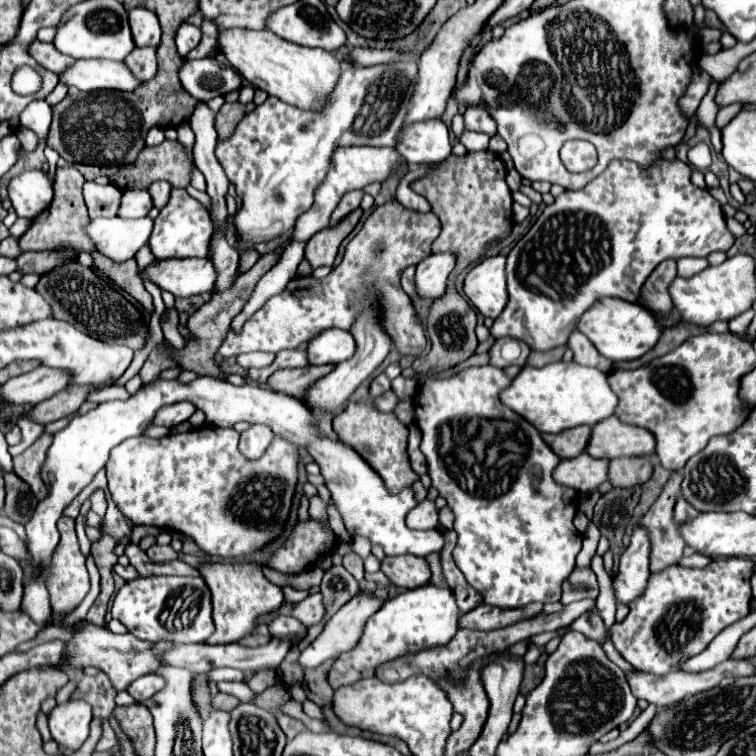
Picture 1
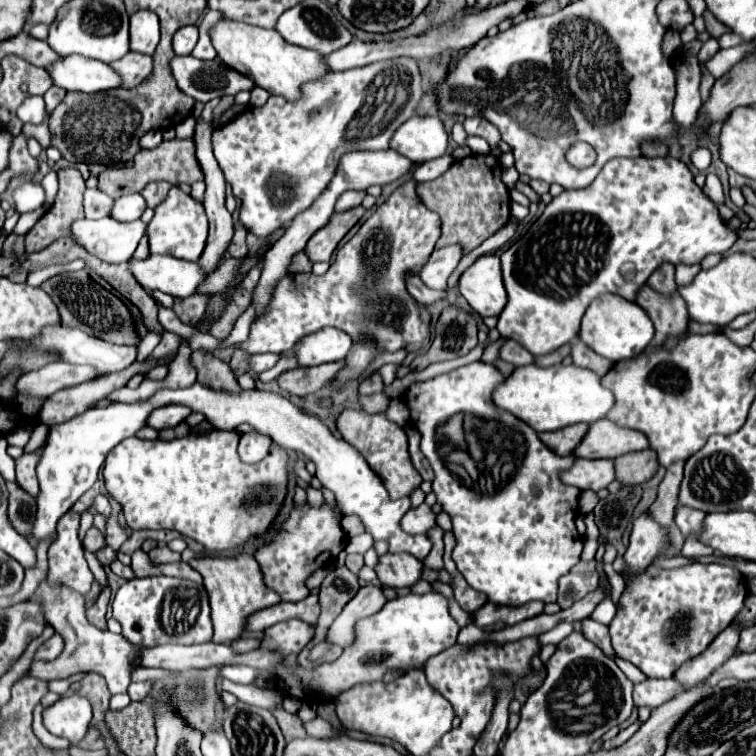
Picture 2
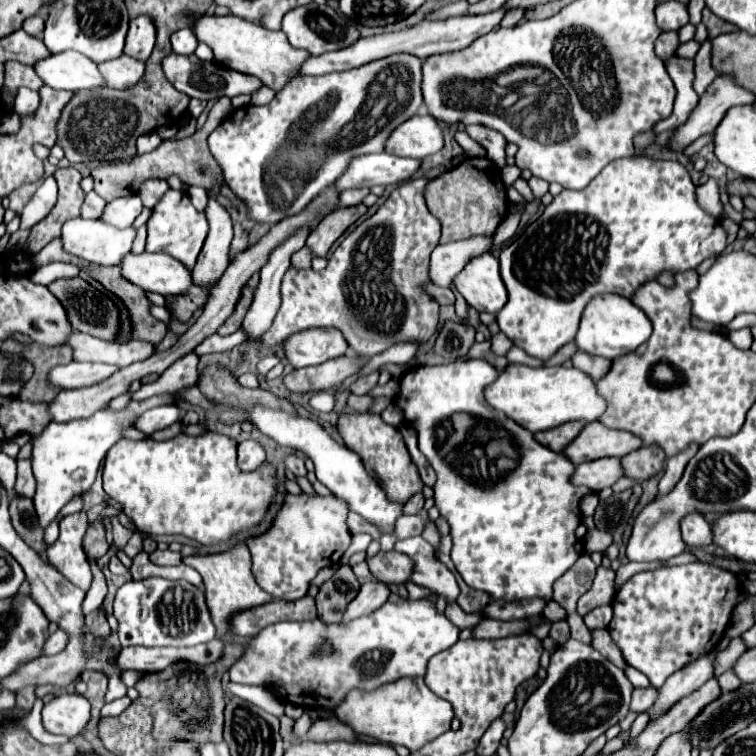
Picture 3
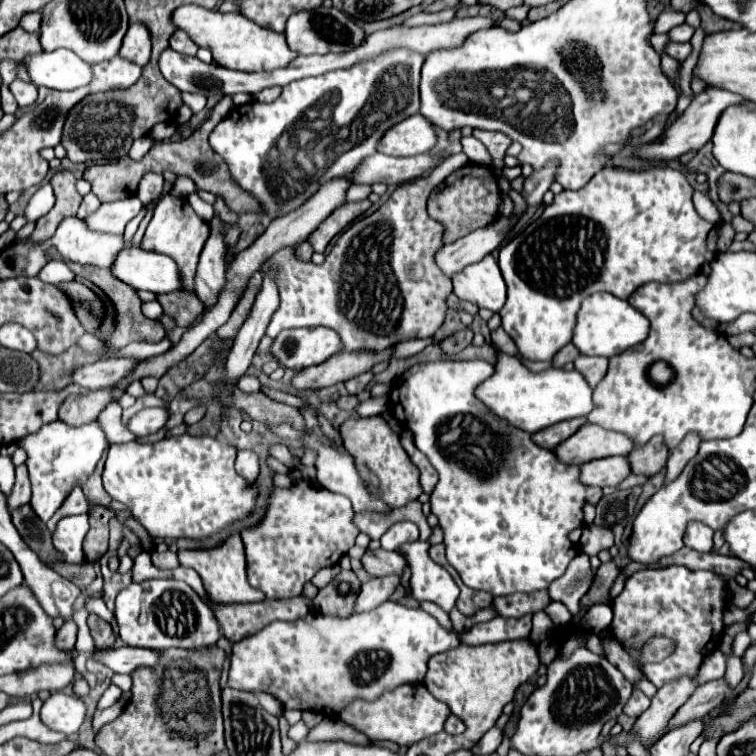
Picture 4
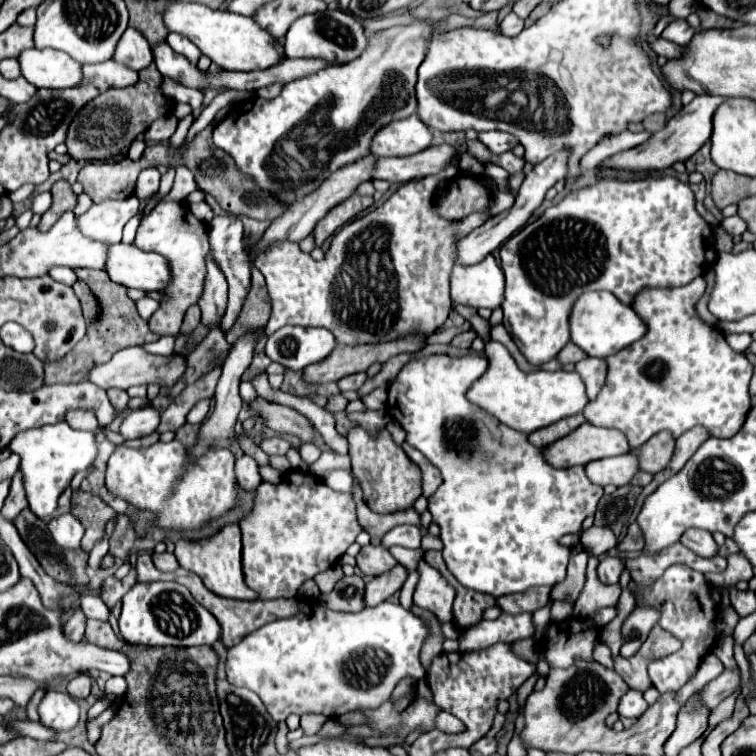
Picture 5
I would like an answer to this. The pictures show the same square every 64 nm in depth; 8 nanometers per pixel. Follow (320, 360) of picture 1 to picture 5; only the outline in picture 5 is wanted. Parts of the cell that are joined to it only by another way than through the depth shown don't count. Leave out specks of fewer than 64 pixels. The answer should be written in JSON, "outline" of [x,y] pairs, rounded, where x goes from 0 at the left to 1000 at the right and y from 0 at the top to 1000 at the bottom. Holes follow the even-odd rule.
{"outline":[[[376,431],[352,452],[352,471],[381,489],[402,489],[407,481],[429,476],[444,460],[439,439],[431,434]]]}

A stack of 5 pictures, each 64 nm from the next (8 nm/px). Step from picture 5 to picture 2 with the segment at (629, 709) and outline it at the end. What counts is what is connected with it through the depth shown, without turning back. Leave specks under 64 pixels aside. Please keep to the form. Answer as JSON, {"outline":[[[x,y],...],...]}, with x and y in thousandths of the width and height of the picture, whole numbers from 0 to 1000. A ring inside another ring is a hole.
{"outline":[[[857,897],[849,905],[839,907],[839,934],[857,934],[857,937],[870,937],[873,931],[889,926],[892,921],[897,921],[899,915],[905,915],[905,910],[899,905],[894,905],[892,897],[884,899],[862,899]]]}

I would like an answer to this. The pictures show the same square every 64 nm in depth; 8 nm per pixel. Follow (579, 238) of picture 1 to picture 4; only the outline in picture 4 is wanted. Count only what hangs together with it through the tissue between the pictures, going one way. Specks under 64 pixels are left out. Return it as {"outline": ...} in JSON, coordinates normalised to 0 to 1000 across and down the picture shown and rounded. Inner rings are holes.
{"outline":[[[878,220],[878,222],[860,222],[854,228],[833,228],[833,225],[812,225],[812,222],[794,225],[772,249],[759,251],[759,254],[757,251],[741,254],[733,262],[733,267],[720,275],[717,286],[709,294],[704,294],[701,299],[696,299],[672,323],[667,323],[661,328],[659,347],[661,347],[661,357],[664,357],[664,365],[667,365],[669,378],[672,378],[672,397],[669,397],[667,407],[661,410],[661,418],[664,418],[664,434],[677,444],[677,450],[683,452],[688,468],[696,471],[704,479],[730,476],[733,468],[757,450],[757,437],[759,437],[759,429],[762,429],[762,413],[767,407],[770,394],[775,394],[778,389],[786,389],[786,386],[807,386],[807,389],[812,389],[817,394],[831,397],[836,392],[836,386],[844,378],[849,378],[849,376],[857,376],[857,373],[876,373],[876,376],[878,373],[899,373],[899,370],[907,370],[910,365],[923,362],[931,347],[942,347],[947,341],[947,336],[950,336],[947,333],[950,302],[923,286],[923,280],[918,278],[918,270],[915,270],[915,257],[918,257],[918,249],[910,243],[907,233],[899,225],[889,225],[884,220]]]}

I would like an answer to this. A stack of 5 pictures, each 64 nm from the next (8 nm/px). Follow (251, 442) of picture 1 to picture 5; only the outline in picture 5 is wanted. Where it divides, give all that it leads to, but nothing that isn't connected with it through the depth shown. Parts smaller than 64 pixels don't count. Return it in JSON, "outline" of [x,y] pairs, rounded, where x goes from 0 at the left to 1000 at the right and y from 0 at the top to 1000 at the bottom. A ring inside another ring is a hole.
{"outline":[[[320,601],[315,608],[312,608],[312,635],[315,635],[315,643],[323,648],[323,651],[336,651],[347,632],[341,627],[341,614],[336,606]]]}

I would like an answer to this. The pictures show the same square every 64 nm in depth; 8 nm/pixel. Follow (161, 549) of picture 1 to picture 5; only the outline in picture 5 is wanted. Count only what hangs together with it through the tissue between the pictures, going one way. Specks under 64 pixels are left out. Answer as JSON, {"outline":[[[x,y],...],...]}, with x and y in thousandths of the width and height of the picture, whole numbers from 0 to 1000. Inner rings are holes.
{"outline":[[[204,730],[201,738],[204,738],[204,746],[206,746],[209,754],[225,757],[225,754],[233,754],[233,751],[235,751],[235,741],[233,741],[233,735],[225,733],[225,730],[217,730],[217,733],[206,733],[206,730]]]}

